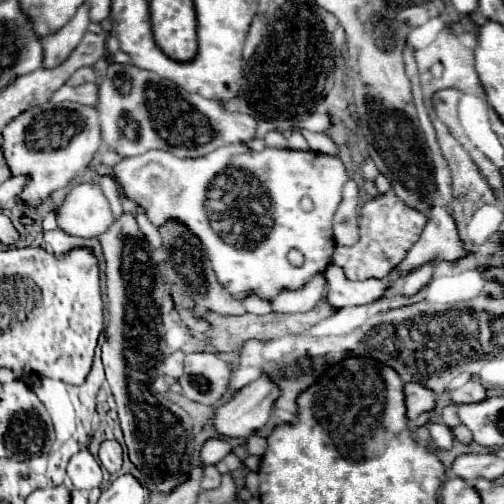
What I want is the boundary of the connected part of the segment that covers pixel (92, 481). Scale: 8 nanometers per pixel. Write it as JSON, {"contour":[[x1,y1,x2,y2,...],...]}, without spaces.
{"contour":[[83,448,69,460,67,476,77,490,91,490,95,486,101,486,103,472,99,460,89,452,89,448]]}

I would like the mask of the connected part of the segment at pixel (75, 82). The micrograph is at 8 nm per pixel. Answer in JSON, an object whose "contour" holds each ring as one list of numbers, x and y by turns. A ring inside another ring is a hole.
{"contour":[[79,68,71,78,69,78,69,84,71,86,79,86,79,84,85,84,85,82,95,82,95,70,93,68]]}

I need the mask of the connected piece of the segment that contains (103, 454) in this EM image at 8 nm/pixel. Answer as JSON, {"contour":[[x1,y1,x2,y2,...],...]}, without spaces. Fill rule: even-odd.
{"contour":[[115,440,103,442,99,448,99,460,101,460,103,468,107,468,111,474,119,472,121,464,123,464,123,452,121,452,119,442,115,442]]}

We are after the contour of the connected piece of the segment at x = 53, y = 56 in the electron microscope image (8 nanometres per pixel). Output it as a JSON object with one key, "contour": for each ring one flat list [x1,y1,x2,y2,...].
{"contour":[[83,4,69,20,69,24,65,24,57,34,47,36,47,40,43,40,43,68,55,68,65,62,71,50,75,50,75,46,81,42,83,34,87,32,87,26,89,8,87,4]]}

